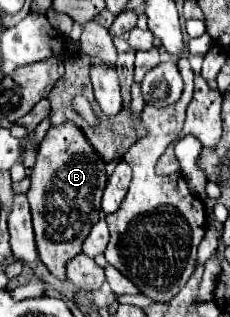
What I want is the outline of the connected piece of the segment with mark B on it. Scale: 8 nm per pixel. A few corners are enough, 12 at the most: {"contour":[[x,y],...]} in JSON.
{"contour":[[74,122],[46,132],[26,196],[64,280],[100,220],[106,162]]}

